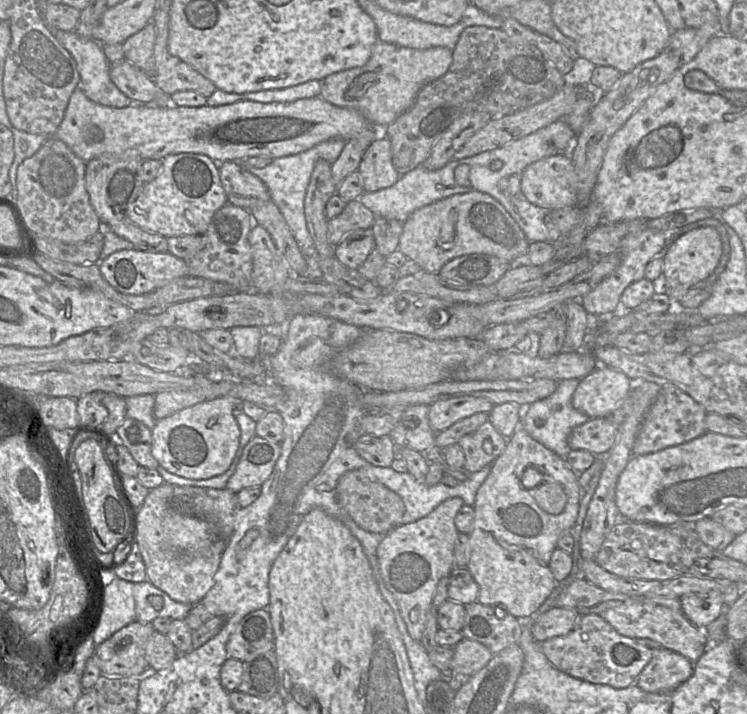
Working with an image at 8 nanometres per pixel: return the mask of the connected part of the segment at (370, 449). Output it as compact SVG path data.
M362 434L354 448L359 456L374 466L390 467L398 454L398 448L389 435Z

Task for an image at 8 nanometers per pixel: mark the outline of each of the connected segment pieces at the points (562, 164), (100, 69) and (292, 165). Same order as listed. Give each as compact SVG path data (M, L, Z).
M569 153L533 162L521 175L524 196L548 211L576 206L577 188L578 176Z
M52 30L52 32L76 61L80 87L91 101L116 108L132 105L133 101L111 80L110 63L100 43L83 38L75 31Z
M341 138L329 139L301 153L275 158L263 168L246 168L267 186L271 200L282 213L305 257L318 254L307 228L305 217L305 197L314 166L320 159L326 160L332 165L340 156L345 143L346 141Z

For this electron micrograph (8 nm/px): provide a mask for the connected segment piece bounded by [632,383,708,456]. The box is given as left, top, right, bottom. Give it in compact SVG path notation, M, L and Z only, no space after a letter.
M672 383L661 385L658 395L646 414L632 449L632 455L658 452L695 439L707 432L708 412L690 395Z

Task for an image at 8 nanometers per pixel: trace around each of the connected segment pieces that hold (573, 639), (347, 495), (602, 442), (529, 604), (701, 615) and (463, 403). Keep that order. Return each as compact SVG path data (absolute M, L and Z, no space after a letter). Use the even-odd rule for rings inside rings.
M586 614L579 616L567 635L543 641L541 649L556 668L572 677L622 689L636 684L642 670L663 647L651 639L623 636L600 615Z
M364 468L347 471L339 478L336 485L336 497L354 522L368 532L387 534L401 524L405 513L402 498L367 473Z
M607 417L591 418L571 431L568 444L572 450L587 450L604 457L615 443L618 427Z
M519 426L512 437L507 438L504 451L492 463L491 470L479 487L475 503L474 525L469 535L469 560L467 569L479 585L477 601L484 605L502 606L506 611L517 617L534 616L540 606L555 591L558 582L555 580L549 567L553 551L557 548L560 536L574 526L582 495L579 484L579 474L574 471L563 458L534 440L528 432ZM528 467L535 467L545 476L545 482L560 483L567 495L565 509L560 514L549 514L539 507L532 496L532 489L526 489L521 478Z
M722 589L686 594L680 603L684 615L699 628L706 628L724 612Z
M469 395L438 400L429 406L429 425L439 433L463 418L480 412L489 413L493 406L486 398Z

